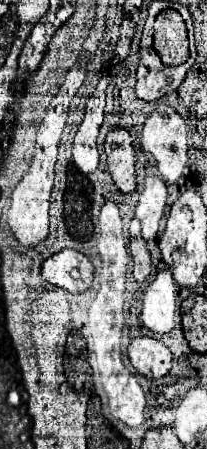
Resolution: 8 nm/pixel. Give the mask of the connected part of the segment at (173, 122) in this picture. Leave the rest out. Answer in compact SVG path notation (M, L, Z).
M158 106L144 124L142 148L156 160L164 180L174 184L188 160L188 126L172 106Z

